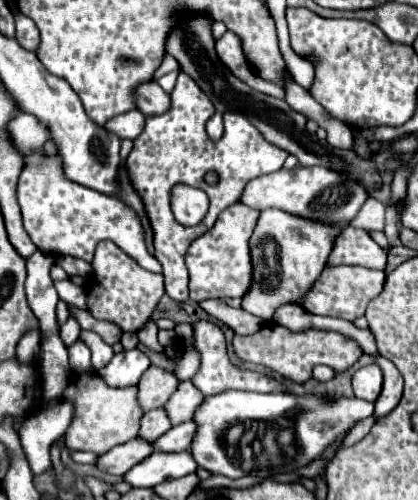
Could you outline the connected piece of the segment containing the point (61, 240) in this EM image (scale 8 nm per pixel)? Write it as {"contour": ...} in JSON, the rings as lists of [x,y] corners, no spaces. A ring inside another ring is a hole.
{"contour":[[[42,151],[30,155],[24,163],[16,197],[22,209],[24,229],[40,251],[54,255],[74,255],[90,263],[96,245],[108,239],[126,251],[126,255],[130,255],[142,269],[162,273],[162,265],[148,253],[144,245],[144,231],[138,215],[122,205],[116,197],[102,195],[68,181],[62,173],[58,157],[44,157]]]}

